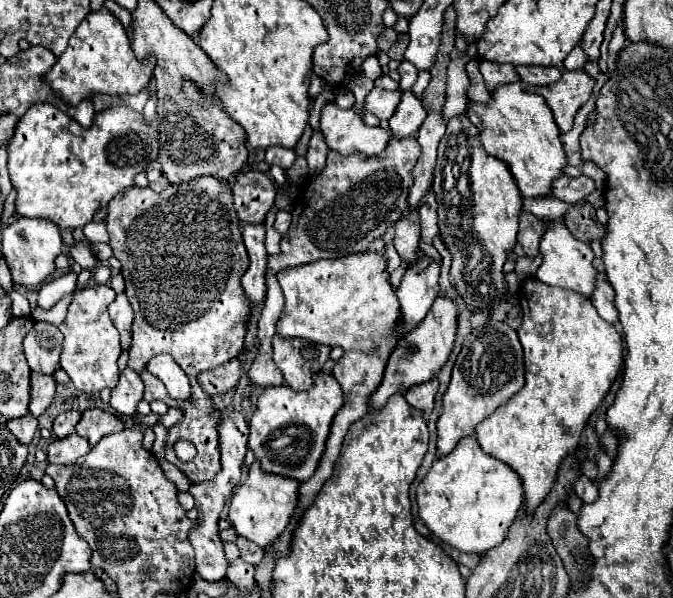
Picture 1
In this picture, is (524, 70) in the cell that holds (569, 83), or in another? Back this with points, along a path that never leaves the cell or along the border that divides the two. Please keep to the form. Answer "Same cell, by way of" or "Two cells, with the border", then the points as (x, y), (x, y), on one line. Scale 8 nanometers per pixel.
Two cells, with the border (524, 84), (531, 84), (534, 86), (552, 85), (561, 78), (561, 67)

